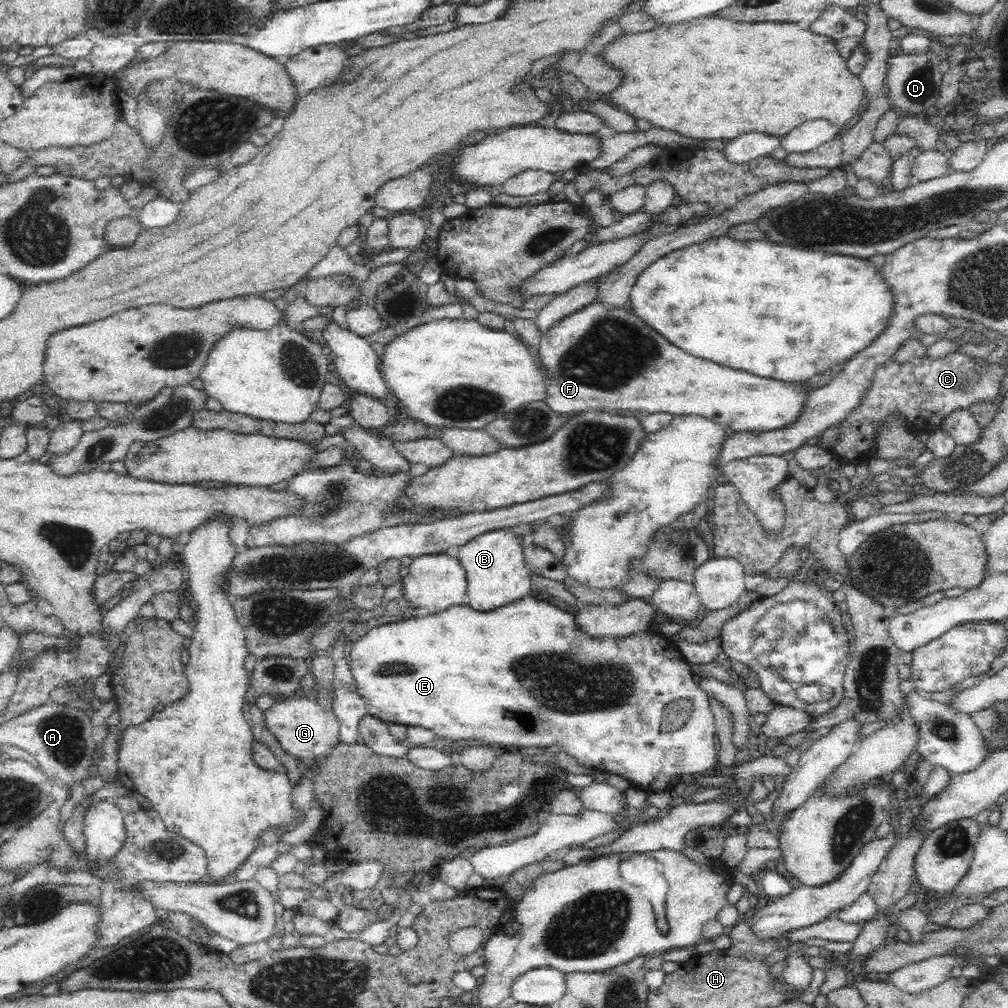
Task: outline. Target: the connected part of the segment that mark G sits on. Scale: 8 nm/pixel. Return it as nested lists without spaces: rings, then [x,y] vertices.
[[[309,696],[276,699],[270,710],[265,711],[265,716],[270,731],[280,741],[280,745],[307,762],[323,760],[341,743],[339,717],[332,709],[323,708]]]

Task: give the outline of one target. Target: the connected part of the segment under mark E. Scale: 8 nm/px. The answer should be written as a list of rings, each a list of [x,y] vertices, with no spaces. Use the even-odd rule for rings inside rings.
[[[534,593],[526,595],[522,600],[514,601],[508,606],[492,610],[490,612],[478,612],[472,610],[466,603],[457,605],[441,614],[427,615],[423,617],[410,617],[393,623],[378,625],[368,632],[352,646],[349,668],[353,677],[354,686],[361,700],[366,704],[367,713],[387,724],[402,724],[406,726],[423,726],[434,731],[438,742],[452,738],[452,740],[468,740],[476,746],[518,747],[544,751],[547,747],[556,746],[557,750],[564,751],[570,758],[574,758],[580,766],[606,772],[614,776],[621,776],[630,782],[633,789],[640,790],[648,795],[669,792],[674,788],[675,783],[688,780],[700,775],[708,768],[717,768],[717,755],[714,749],[715,722],[710,705],[708,705],[707,694],[694,682],[693,669],[684,656],[679,652],[677,644],[672,638],[666,638],[661,632],[647,628],[642,632],[632,633],[630,636],[616,637],[604,636],[594,637],[584,632],[576,621],[576,615],[554,606],[545,600],[538,598]],[[676,696],[686,696],[694,704],[688,722],[672,732],[662,732],[662,712],[664,708],[676,700]]]

